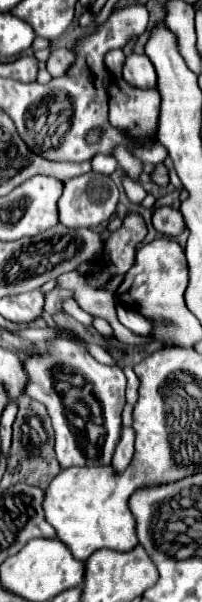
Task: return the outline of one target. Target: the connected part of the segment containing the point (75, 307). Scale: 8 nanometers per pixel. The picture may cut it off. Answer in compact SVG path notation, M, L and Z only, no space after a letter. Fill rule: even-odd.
M73 297L63 299L63 309L65 309L71 317L75 317L77 321L81 321L81 323L85 323L85 325L91 325L91 321L93 321L93 317L91 317L89 313L85 313Z

